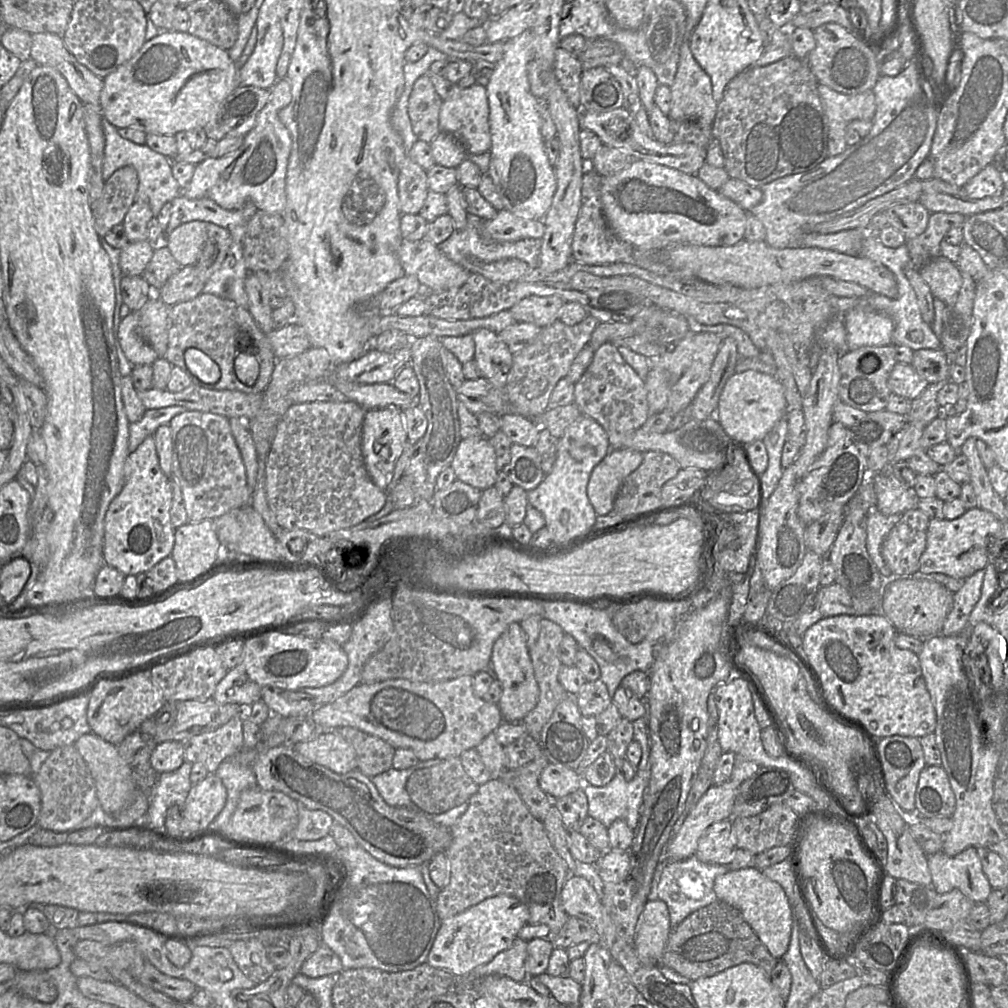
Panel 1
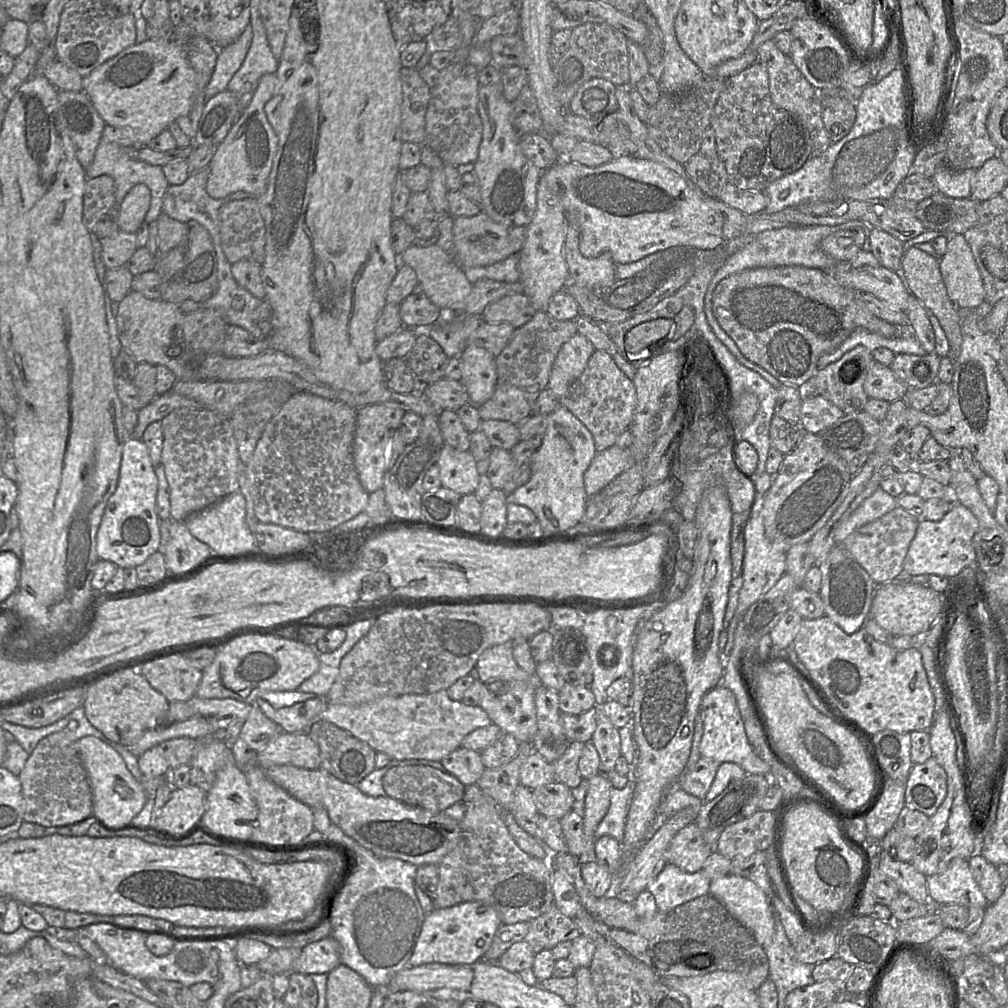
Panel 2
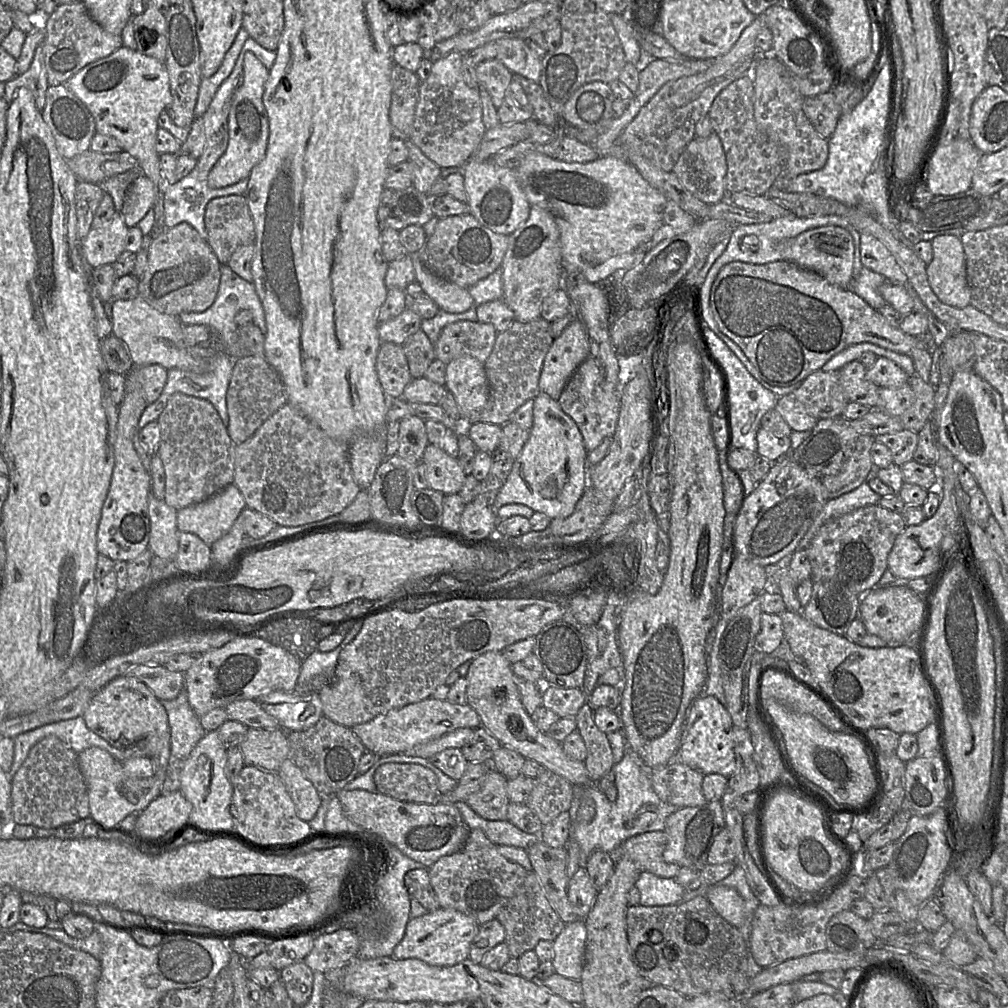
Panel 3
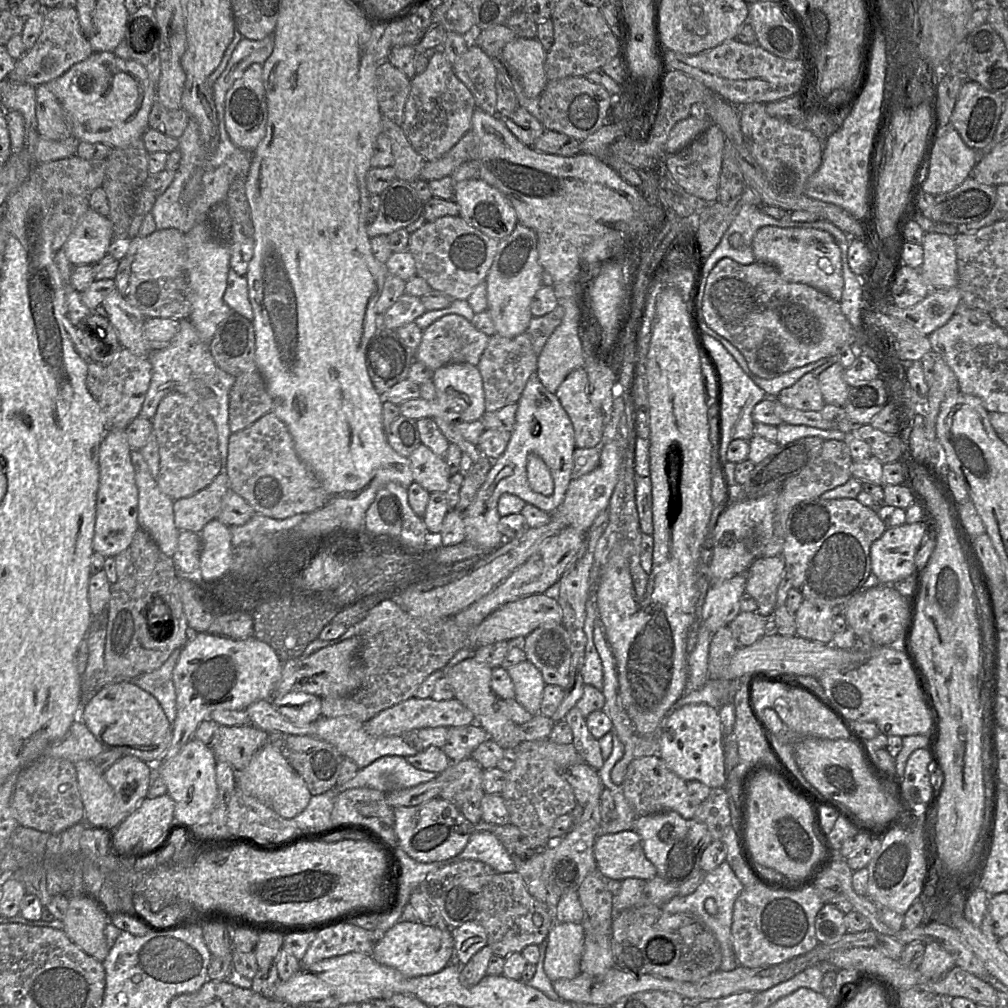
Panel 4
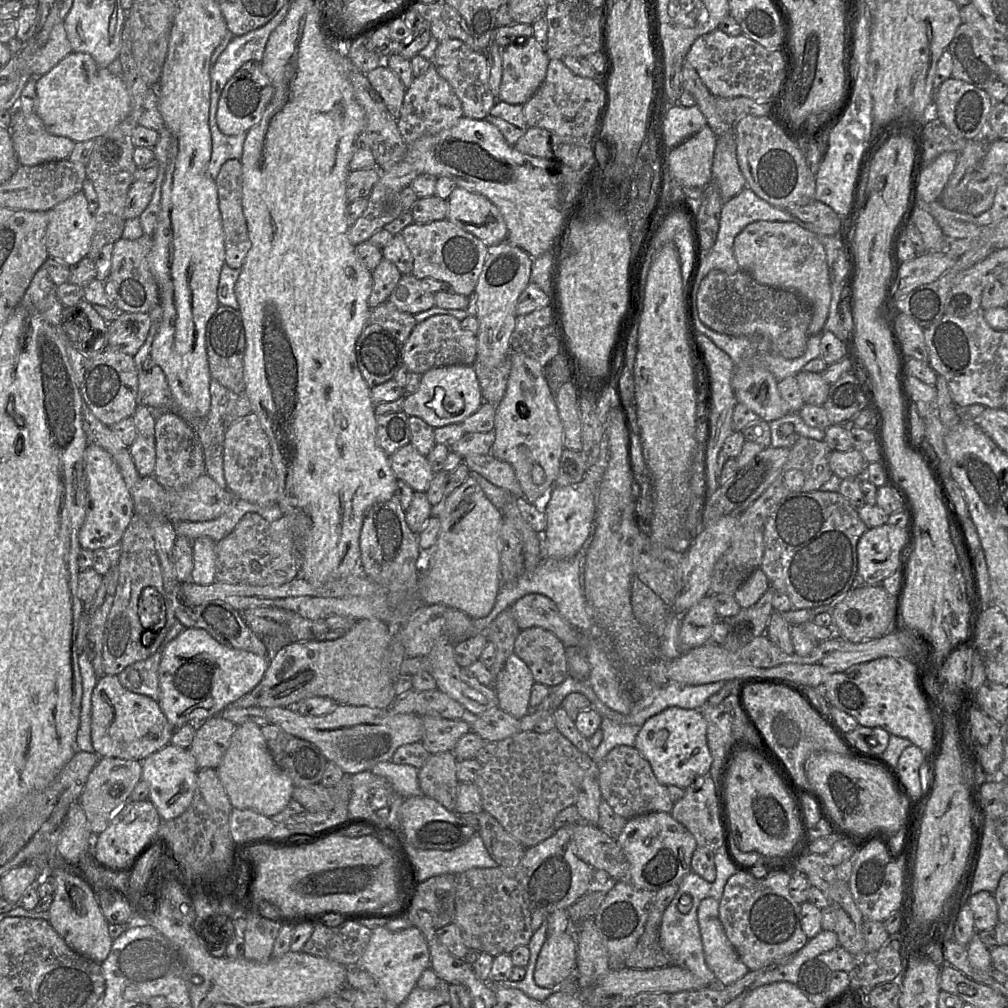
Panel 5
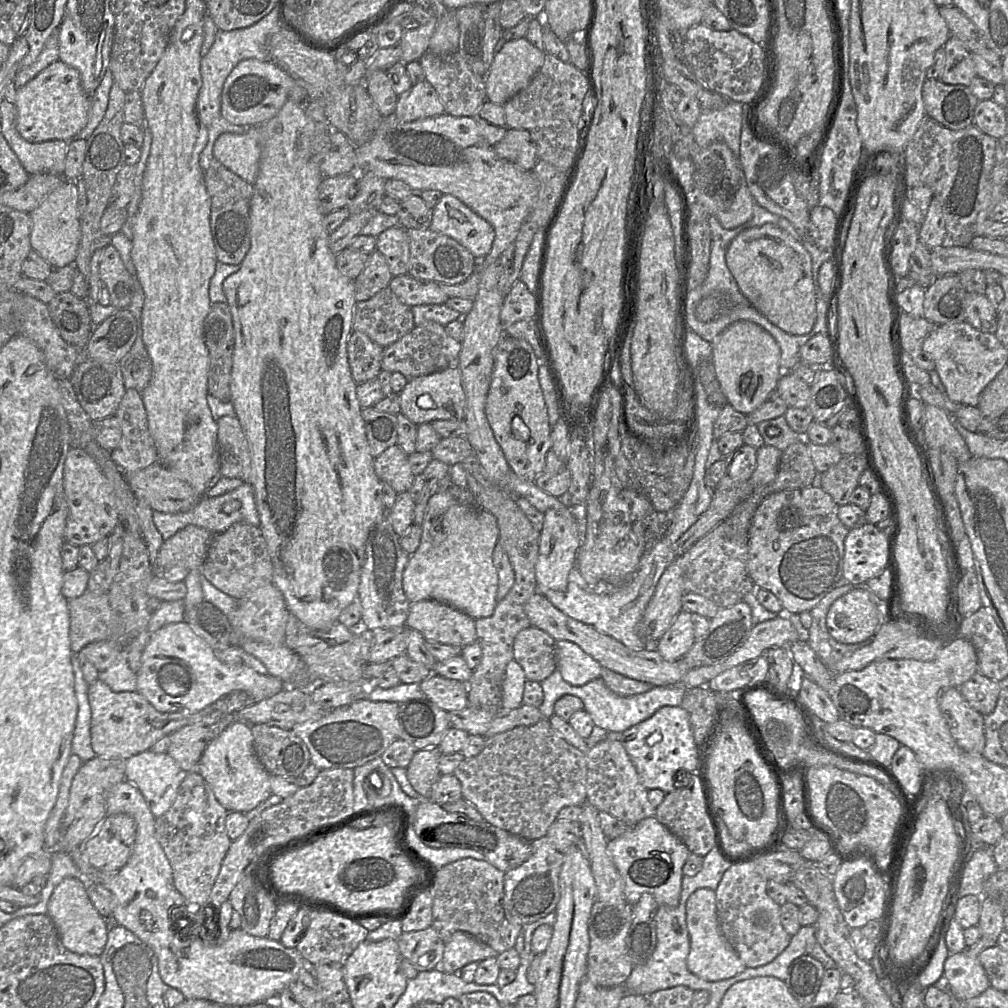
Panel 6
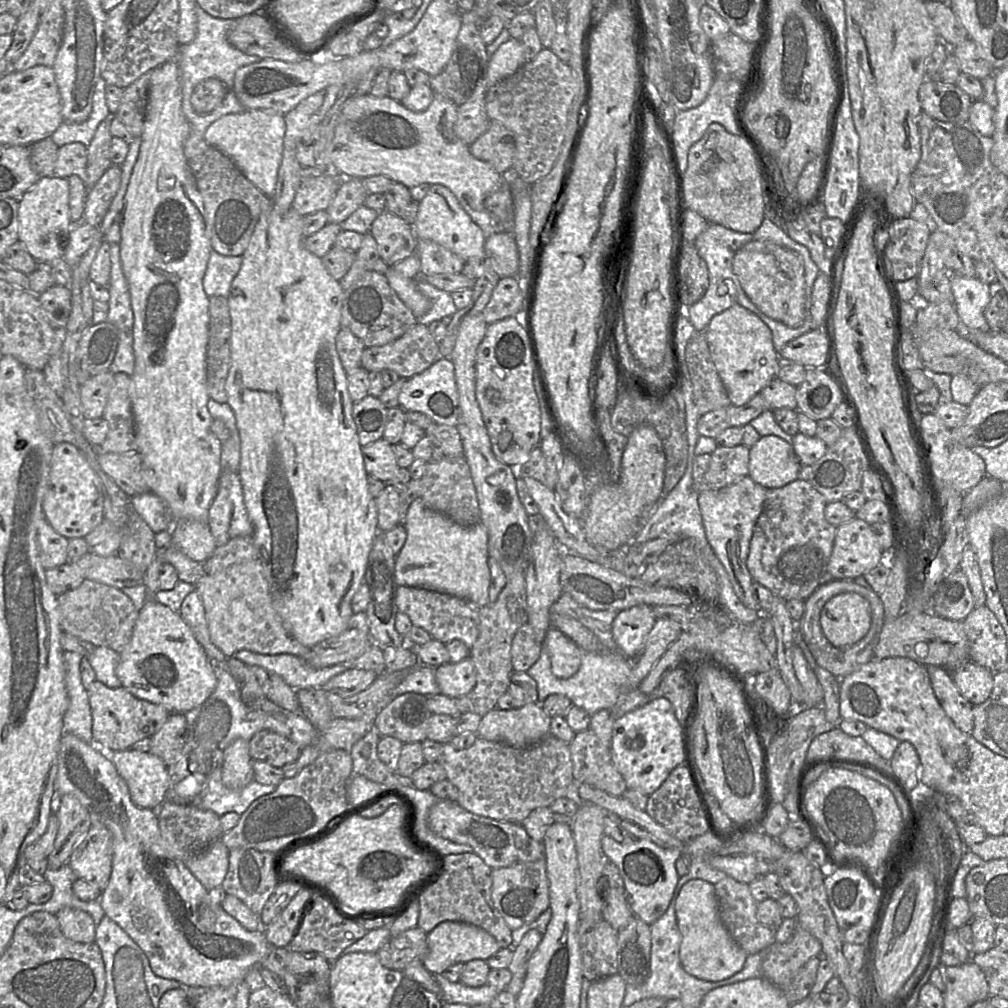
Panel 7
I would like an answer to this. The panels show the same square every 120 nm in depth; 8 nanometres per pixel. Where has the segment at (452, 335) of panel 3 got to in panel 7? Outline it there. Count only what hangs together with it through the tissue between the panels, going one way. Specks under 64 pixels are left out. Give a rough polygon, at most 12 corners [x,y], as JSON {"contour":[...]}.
{"contour":[[416,323],[389,344],[365,348],[361,368],[410,379],[441,359]]}

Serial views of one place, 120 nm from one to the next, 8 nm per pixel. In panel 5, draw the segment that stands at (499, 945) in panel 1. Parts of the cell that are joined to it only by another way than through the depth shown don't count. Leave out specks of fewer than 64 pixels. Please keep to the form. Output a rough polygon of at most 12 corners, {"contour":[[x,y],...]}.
{"contour":[[422,931],[371,932],[355,967],[400,1005],[430,950]]}

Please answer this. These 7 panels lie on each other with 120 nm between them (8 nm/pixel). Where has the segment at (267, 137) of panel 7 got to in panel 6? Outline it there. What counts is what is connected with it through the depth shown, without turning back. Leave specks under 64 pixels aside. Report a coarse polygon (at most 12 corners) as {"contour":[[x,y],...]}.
{"contour":[[257,131],[222,133],[214,158],[251,185],[258,176]]}

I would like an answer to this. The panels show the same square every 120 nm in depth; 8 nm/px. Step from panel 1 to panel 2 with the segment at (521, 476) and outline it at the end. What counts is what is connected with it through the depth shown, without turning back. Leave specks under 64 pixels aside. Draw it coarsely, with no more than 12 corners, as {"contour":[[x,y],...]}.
{"contour":[[492,449],[486,475],[509,495],[518,468],[509,450]]}

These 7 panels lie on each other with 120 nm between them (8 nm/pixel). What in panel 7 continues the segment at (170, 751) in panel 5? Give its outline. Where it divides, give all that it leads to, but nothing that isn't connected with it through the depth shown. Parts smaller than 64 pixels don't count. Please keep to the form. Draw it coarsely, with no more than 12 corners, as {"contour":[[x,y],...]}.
{"contour":[[131,749],[107,755],[132,802],[157,811],[167,799],[167,765]]}

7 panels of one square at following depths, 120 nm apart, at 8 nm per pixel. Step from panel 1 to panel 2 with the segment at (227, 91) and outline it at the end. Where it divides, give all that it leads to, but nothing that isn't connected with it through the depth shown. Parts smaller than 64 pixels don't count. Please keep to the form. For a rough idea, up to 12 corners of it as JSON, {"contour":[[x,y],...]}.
{"contour":[[146,40],[82,80],[106,125],[146,147],[187,114],[197,74]]}

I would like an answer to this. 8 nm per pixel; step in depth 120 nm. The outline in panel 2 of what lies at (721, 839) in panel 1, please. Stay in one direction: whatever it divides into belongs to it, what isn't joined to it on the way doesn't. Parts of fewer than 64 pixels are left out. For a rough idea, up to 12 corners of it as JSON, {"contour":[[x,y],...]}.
{"contour":[[691,823],[672,838],[666,860],[701,870],[714,847]]}

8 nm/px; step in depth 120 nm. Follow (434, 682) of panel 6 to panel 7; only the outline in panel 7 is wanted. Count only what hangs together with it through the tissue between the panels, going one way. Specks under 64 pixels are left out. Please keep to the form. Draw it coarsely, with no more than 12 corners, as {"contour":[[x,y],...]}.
{"contour":[[470,656],[434,669],[440,694],[456,699],[474,686]]}

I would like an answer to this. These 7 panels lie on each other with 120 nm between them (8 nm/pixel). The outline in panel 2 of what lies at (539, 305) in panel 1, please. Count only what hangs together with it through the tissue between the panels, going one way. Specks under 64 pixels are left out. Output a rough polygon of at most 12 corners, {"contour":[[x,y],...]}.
{"contour":[[525,294],[487,305],[487,323],[518,328],[537,313]]}

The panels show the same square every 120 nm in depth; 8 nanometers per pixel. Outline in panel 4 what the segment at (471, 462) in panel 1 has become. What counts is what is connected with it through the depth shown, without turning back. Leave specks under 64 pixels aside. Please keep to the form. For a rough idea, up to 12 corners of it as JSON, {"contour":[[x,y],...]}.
{"contour":[[420,444],[408,459],[415,482],[430,493],[448,490],[441,456]]}

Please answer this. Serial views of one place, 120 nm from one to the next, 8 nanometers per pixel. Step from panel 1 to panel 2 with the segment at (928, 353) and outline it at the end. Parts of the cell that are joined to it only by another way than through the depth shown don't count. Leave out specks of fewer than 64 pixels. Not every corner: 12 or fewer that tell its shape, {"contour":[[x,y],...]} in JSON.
{"contour":[[935,352],[897,354],[889,368],[909,388],[939,382]]}

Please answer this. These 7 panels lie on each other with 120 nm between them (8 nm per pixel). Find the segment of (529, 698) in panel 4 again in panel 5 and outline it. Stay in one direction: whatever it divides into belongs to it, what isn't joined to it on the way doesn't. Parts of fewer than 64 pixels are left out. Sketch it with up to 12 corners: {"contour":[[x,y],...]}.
{"contour":[[512,653],[496,676],[498,707],[516,718],[529,713],[534,683]]}

